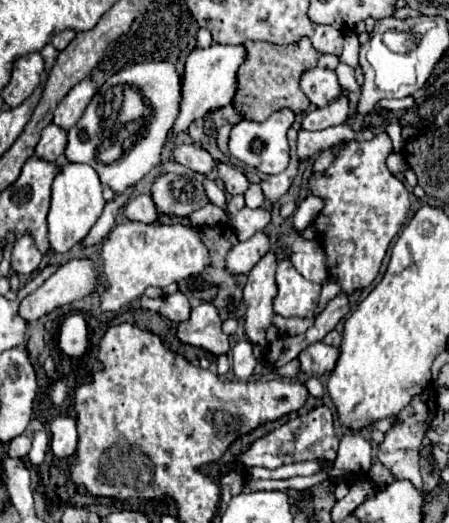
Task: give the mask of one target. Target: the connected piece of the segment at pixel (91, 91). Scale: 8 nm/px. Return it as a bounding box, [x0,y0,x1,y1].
[54,78,96,130]

